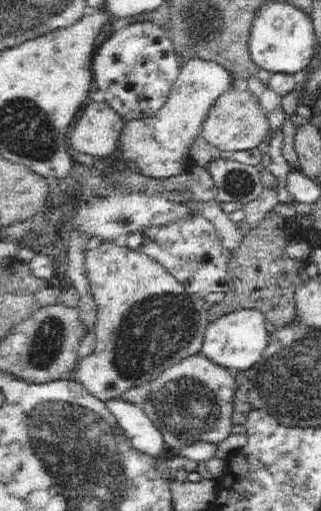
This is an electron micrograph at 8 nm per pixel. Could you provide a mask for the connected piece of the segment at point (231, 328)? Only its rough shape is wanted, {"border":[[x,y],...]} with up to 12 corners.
{"border":[[242,309],[209,325],[203,352],[234,371],[271,345],[267,315]]}

